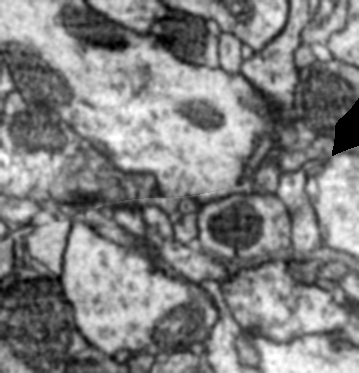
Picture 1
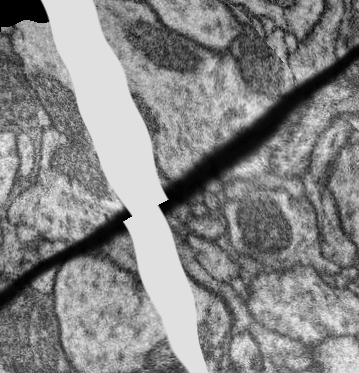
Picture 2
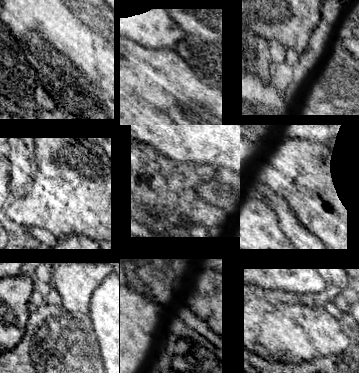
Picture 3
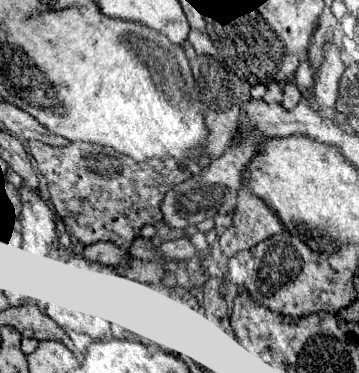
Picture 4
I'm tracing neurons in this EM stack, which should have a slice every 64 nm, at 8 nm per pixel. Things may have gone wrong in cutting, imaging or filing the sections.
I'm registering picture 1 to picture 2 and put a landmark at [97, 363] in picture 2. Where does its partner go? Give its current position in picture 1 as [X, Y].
[109, 341]

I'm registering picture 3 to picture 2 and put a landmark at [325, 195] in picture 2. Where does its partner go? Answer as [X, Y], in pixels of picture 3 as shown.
[270, 186]

